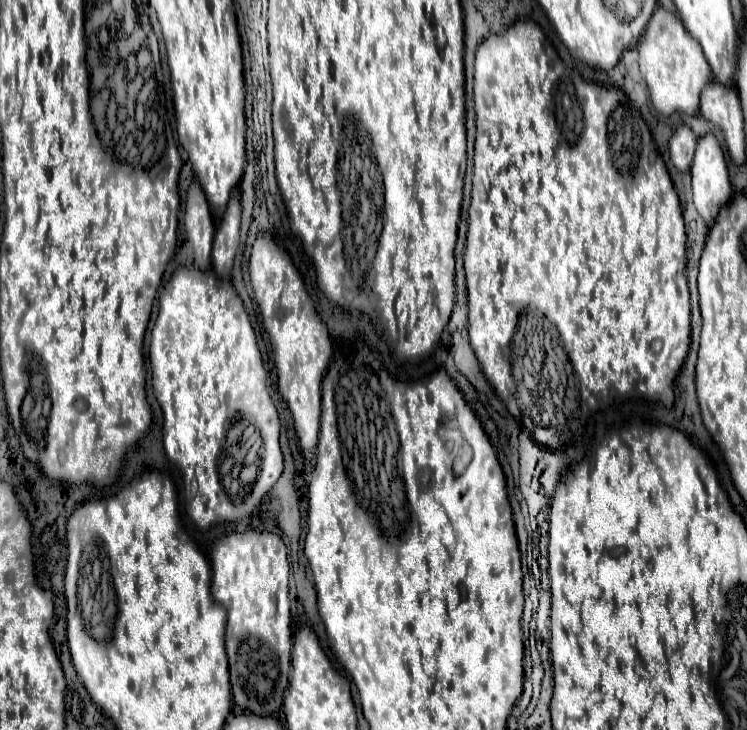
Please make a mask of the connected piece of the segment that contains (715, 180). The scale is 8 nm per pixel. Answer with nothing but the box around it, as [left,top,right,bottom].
[693,134,731,226]

